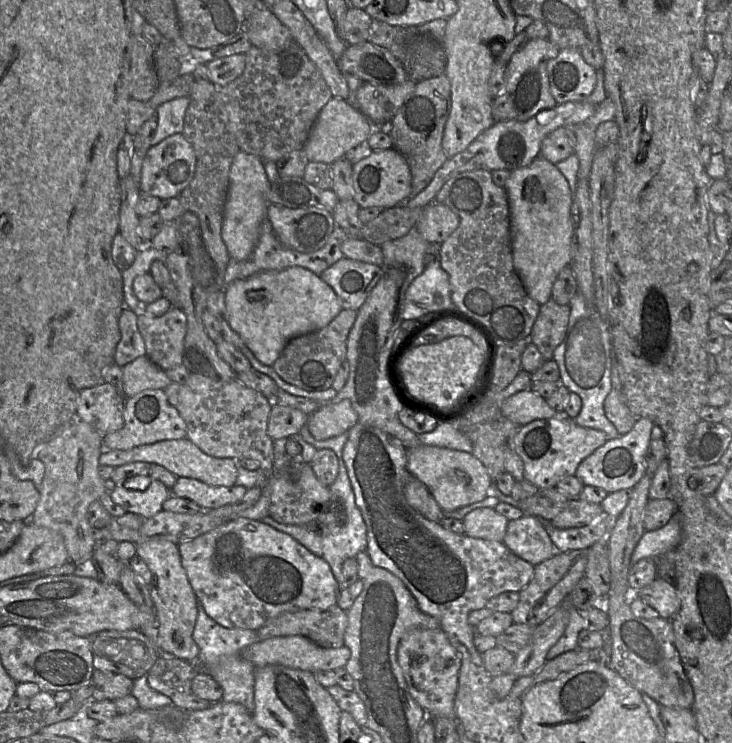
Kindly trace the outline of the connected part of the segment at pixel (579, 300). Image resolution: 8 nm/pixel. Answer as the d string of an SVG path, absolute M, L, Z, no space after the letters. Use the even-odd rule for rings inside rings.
M579 292L571 299L570 316L562 342L555 348L553 358L559 368L560 384L582 400L582 408L574 422L583 428L603 431L609 439L620 437L604 412L604 401L611 391L612 343L609 328L595 306L590 306Z

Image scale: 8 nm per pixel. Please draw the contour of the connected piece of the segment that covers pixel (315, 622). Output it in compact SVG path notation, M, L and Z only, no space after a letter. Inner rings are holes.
M337 604L326 610L306 609L284 612L256 631L259 640L302 635L323 648L344 646L347 611Z

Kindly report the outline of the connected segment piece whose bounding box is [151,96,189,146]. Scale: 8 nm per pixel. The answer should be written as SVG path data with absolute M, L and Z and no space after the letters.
M178 97L164 102L156 109L158 125L151 140L151 146L177 133L183 133L184 115L189 105L189 97Z

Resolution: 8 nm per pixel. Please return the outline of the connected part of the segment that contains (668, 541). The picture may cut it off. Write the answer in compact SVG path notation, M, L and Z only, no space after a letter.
M678 513L662 528L646 531L632 554L631 566L643 558L661 557L674 550L681 540L681 532L681 521Z

